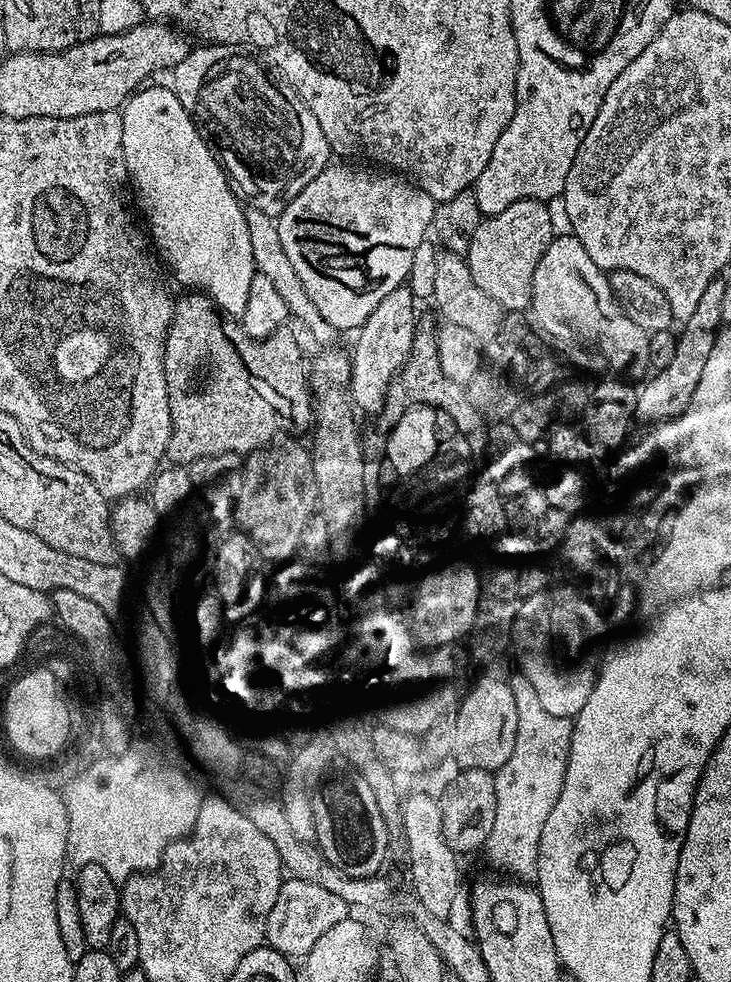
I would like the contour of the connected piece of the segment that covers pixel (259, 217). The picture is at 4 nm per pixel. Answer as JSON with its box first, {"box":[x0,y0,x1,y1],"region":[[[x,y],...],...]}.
{"box":[244,206,338,345],"region":[[[251,206],[245,207],[244,217],[246,218],[246,230],[250,230],[250,250],[254,250],[256,271],[266,274],[266,278],[270,278],[270,282],[286,302],[289,317],[296,319],[297,316],[308,327],[309,334],[320,343],[318,345],[331,345],[335,341],[332,339],[338,336],[337,329],[332,328],[330,322],[326,322],[326,318],[322,318],[322,314],[318,314],[318,306],[314,306],[314,302],[310,302],[310,294],[306,294],[306,286],[302,286],[302,278],[298,278],[298,273],[290,263],[290,258],[286,258],[286,250],[282,250],[282,238],[278,238],[277,217],[262,214],[262,210]]]}

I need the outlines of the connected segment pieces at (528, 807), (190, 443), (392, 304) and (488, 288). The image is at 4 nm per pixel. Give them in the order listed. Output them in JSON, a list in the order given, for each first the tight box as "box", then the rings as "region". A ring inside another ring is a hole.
[{"box":[482,674,572,882],"region":[[[519,674],[513,676],[510,683],[514,694],[514,707],[518,713],[518,738],[514,738],[514,750],[510,753],[510,758],[506,758],[506,766],[494,773],[494,826],[490,829],[490,838],[486,838],[482,852],[483,855],[488,855],[488,860],[494,867],[504,871],[501,873],[521,882],[532,882],[538,874],[538,846],[542,842],[542,826],[546,826],[546,818],[550,818],[550,810],[554,810],[554,802],[558,802],[558,794],[562,794],[566,778],[566,766],[572,745],[572,720],[566,716],[548,713],[542,707],[534,686],[530,686],[530,678]]]},{"box":[164,290,294,466],"region":[[[188,290],[183,294],[185,296],[181,300],[179,297],[172,305],[172,321],[164,339],[166,394],[170,398],[172,419],[167,459],[173,465],[187,466],[210,454],[247,454],[281,434],[294,434],[294,410],[290,402],[250,368],[240,352],[240,346],[228,336],[226,326],[229,321],[216,307],[216,303],[199,290]]]},{"box":[346,287,418,414],"region":[[[389,287],[386,298],[382,298],[382,302],[374,306],[374,314],[370,314],[370,318],[366,318],[366,322],[355,333],[356,349],[351,349],[350,352],[352,373],[346,388],[350,393],[351,403],[359,411],[361,408],[364,412],[372,412],[371,414],[379,413],[392,379],[404,369],[418,327],[416,307],[418,301],[409,288]]]},{"box":[466,200,553,313],"region":[[[519,200],[506,210],[502,210],[497,216],[483,217],[474,230],[474,238],[470,238],[470,250],[466,253],[466,259],[470,266],[470,275],[474,277],[474,282],[498,306],[502,306],[505,313],[524,312],[532,302],[532,287],[534,286],[534,269],[538,267],[542,254],[546,254],[546,246],[550,246],[553,240],[551,232],[549,211],[547,203],[543,200]]]}]

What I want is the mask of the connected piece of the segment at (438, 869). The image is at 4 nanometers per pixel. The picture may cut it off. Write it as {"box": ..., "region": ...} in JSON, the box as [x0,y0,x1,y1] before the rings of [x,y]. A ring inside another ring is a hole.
{"box":[402,792,462,921],"region":[[[416,792],[413,796],[405,795],[402,800],[402,818],[404,819],[402,840],[408,846],[408,872],[412,875],[412,888],[416,891],[421,906],[433,916],[433,921],[447,921],[450,906],[454,906],[454,902],[461,899],[462,892],[460,892],[460,864],[456,861],[459,860],[458,853],[450,850],[444,837],[439,799],[435,795],[427,796],[424,792]]]}

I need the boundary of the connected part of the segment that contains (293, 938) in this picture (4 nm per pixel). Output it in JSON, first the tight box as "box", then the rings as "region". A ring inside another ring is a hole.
{"box":[266,879,350,958],"region":[[[285,879],[278,890],[278,898],[274,901],[274,910],[270,910],[270,918],[266,918],[267,947],[278,950],[289,958],[303,958],[310,950],[314,950],[314,942],[332,929],[337,922],[349,919],[350,906],[338,898],[338,894],[330,894],[326,886],[318,886],[305,880]]]}

